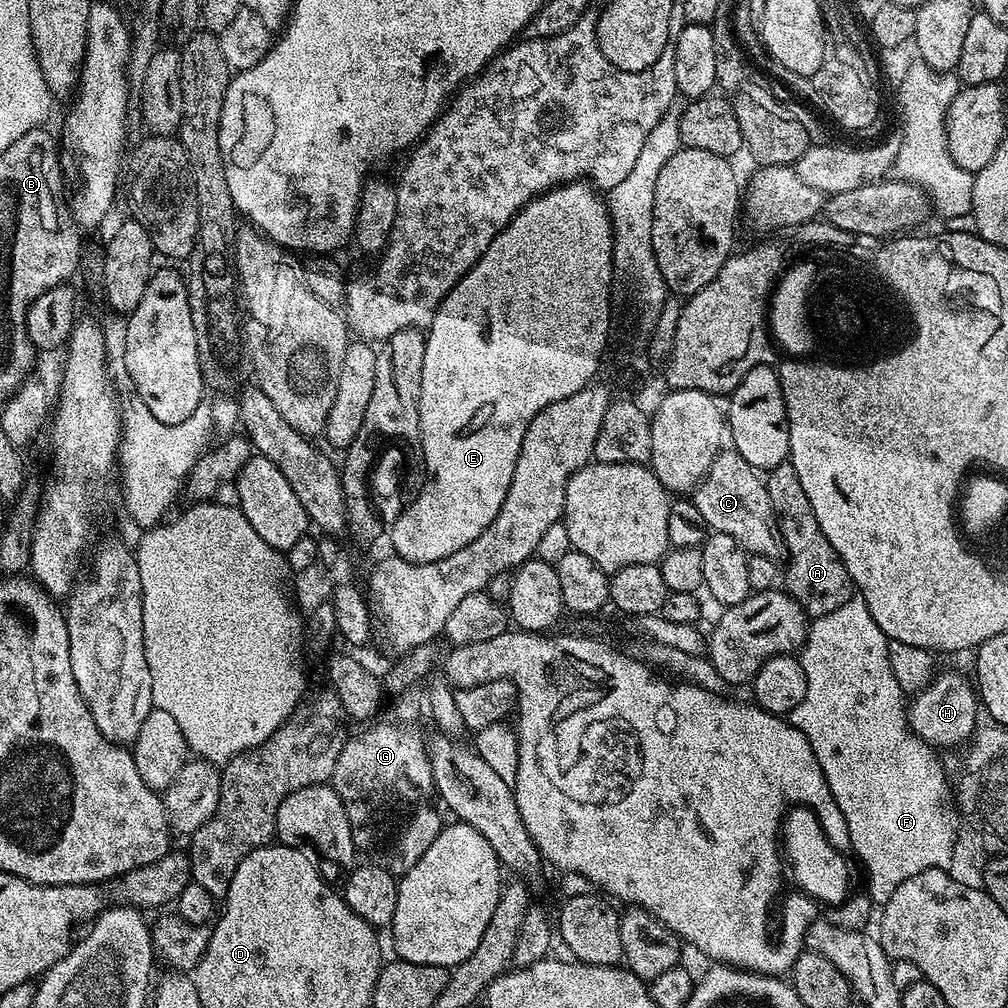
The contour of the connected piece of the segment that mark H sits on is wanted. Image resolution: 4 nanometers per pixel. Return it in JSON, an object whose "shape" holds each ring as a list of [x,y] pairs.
{"shape":[[[944,672],[925,685],[911,697],[908,713],[908,727],[913,734],[931,744],[933,749],[952,748],[955,744],[967,745],[977,731],[976,708],[978,712],[978,692],[964,676],[956,672]]]}

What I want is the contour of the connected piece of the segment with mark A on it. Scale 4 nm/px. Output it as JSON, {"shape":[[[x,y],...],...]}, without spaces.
{"shape":[[[791,462],[779,464],[767,473],[766,483],[770,506],[776,516],[776,525],[788,560],[788,565],[782,568],[783,587],[792,599],[800,603],[800,609],[809,618],[825,616],[838,610],[838,606],[853,599],[854,585],[842,558],[834,546],[830,546],[826,534],[822,534],[818,518],[814,518],[814,510],[810,506],[810,498],[806,498],[806,490],[802,490],[798,470],[794,470]]]}

